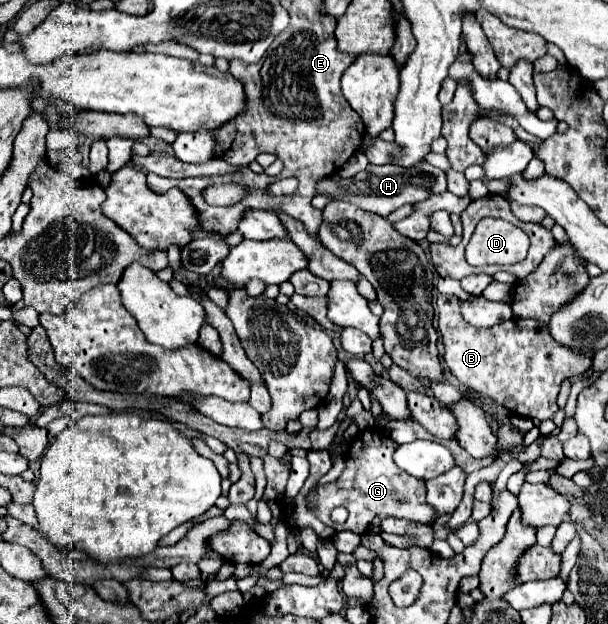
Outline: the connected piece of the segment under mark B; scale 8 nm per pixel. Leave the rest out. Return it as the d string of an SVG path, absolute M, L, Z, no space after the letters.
M438 294L438 329L444 343L444 363L450 373L474 393L494 399L512 415L528 419L552 419L558 411L556 395L566 377L580 375L590 369L592 361L580 357L566 347L560 347L544 329L532 319L514 317L496 327L480 329L462 317L462 301L454 295Z

